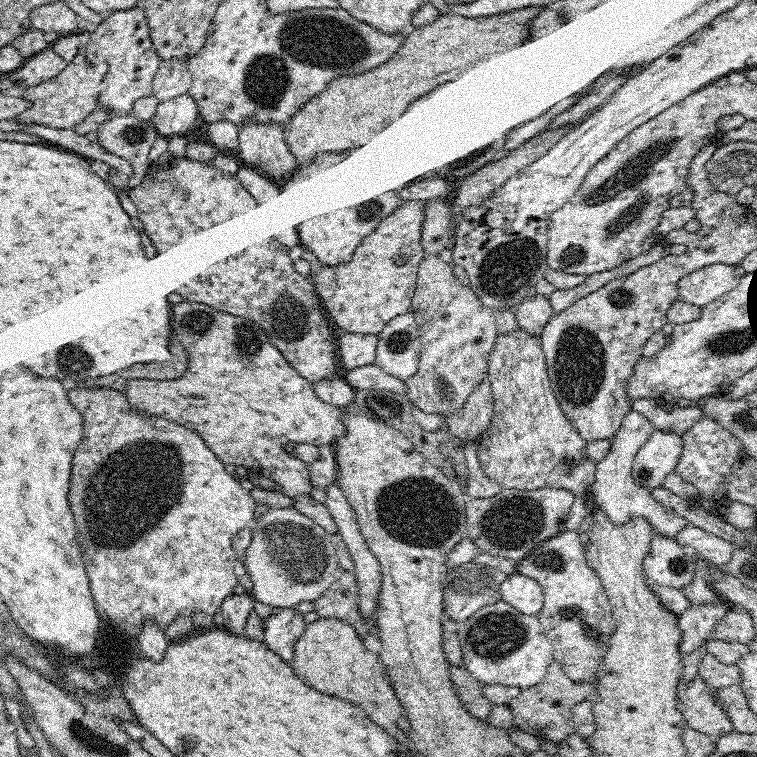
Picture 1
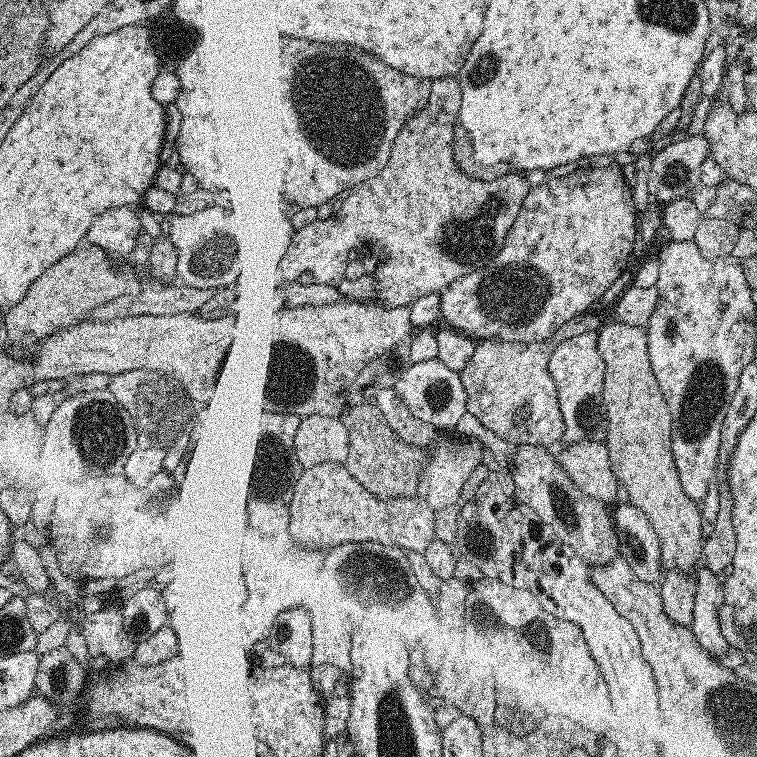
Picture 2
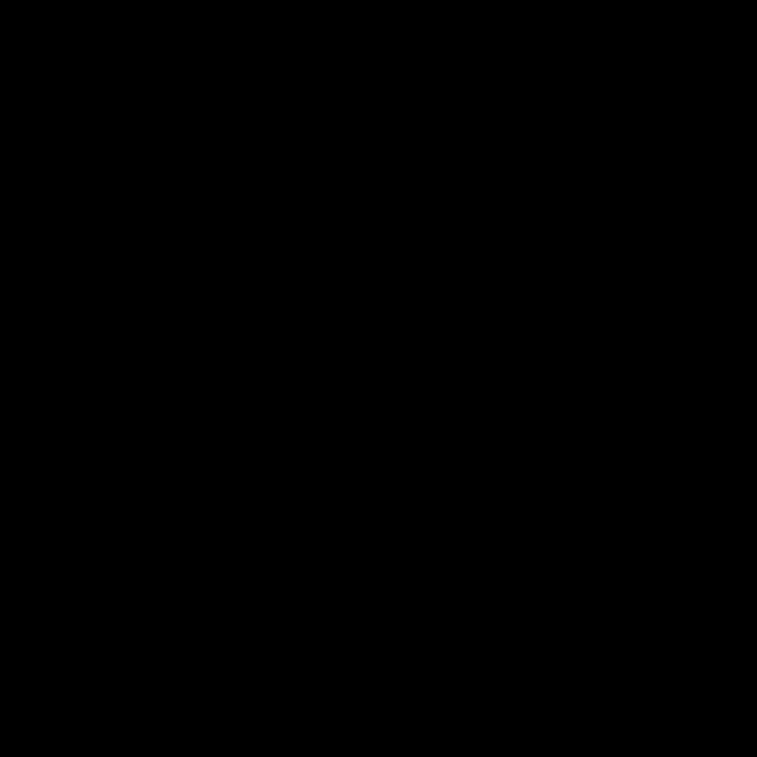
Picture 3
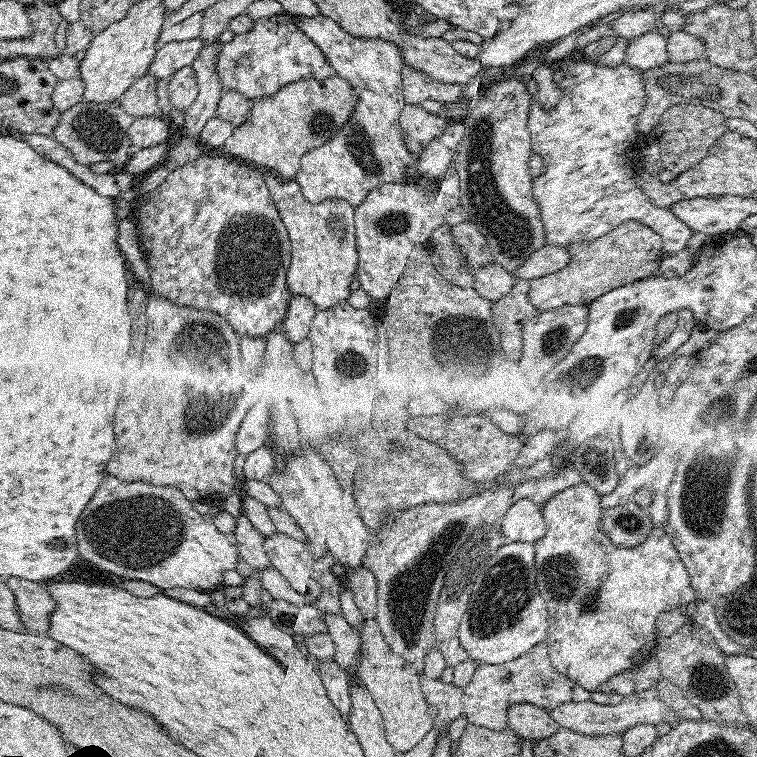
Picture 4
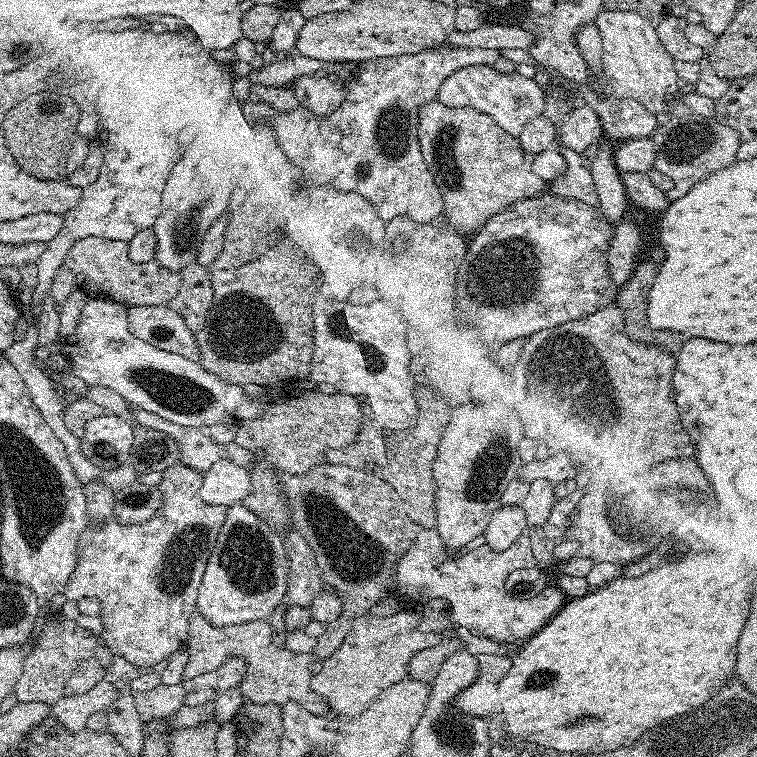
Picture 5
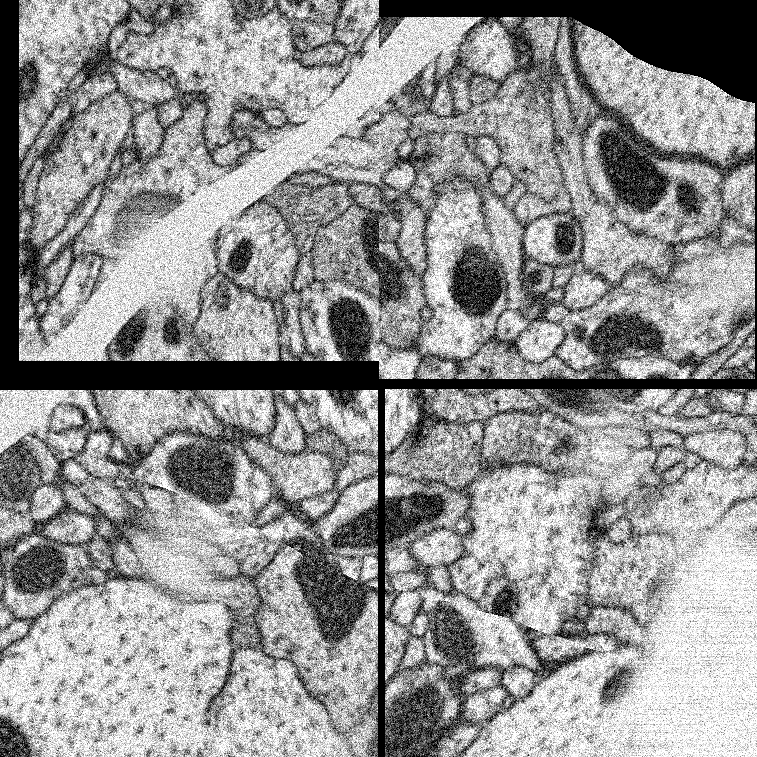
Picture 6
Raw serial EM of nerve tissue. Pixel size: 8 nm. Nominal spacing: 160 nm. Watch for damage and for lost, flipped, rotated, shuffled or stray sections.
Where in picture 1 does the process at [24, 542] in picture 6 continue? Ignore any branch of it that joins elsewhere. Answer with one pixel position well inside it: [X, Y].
[123, 136]

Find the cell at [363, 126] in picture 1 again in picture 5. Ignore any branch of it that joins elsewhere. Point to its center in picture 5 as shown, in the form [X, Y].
[480, 168]

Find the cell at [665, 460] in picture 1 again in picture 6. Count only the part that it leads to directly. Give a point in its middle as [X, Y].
[556, 239]

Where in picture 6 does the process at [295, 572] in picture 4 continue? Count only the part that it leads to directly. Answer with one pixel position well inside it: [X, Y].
[438, 546]

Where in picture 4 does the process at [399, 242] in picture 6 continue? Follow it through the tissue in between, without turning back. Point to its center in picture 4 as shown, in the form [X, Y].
[552, 333]

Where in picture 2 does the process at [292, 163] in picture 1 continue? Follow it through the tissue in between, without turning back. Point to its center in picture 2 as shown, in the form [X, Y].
[636, 308]

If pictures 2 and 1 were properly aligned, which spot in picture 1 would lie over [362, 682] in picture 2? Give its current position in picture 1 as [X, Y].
[661, 388]

